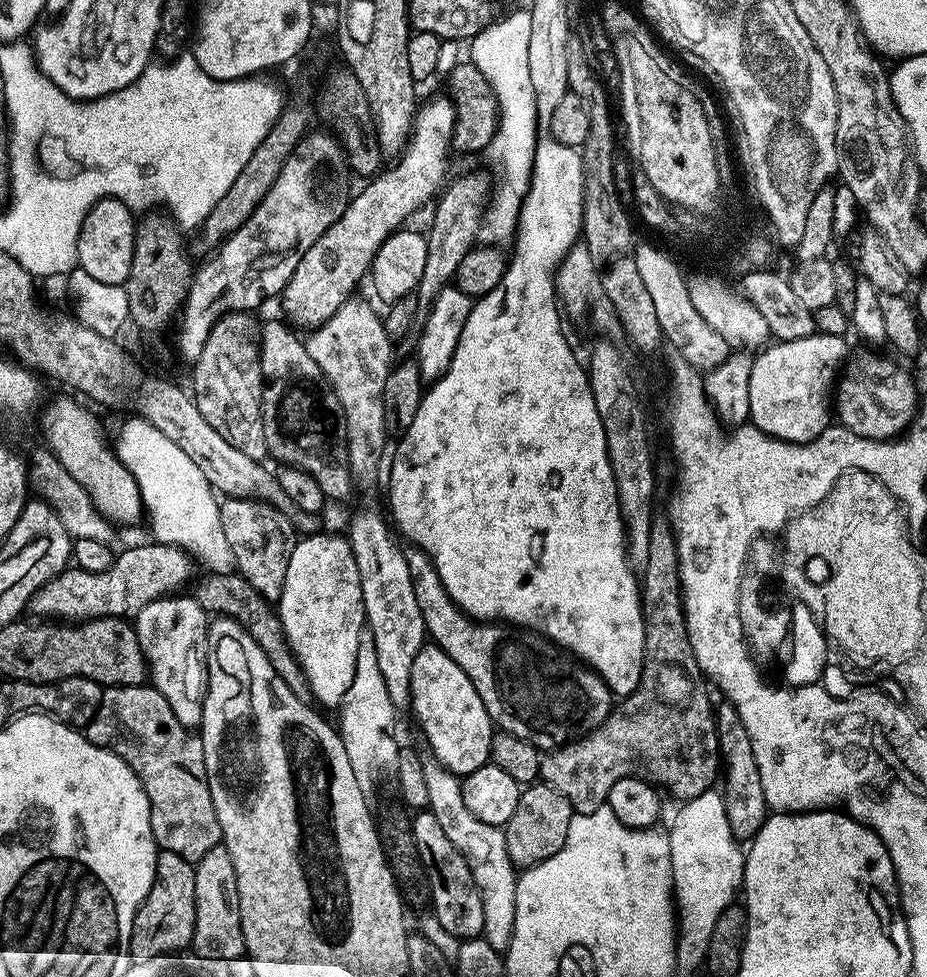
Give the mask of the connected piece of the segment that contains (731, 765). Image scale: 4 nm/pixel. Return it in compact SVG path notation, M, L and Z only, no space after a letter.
M720 702L715 705L716 733L722 757L722 795L725 802L726 817L736 841L750 842L762 830L770 815L766 794L762 794L762 774L758 774L758 762L754 759L754 746L750 746L750 734L738 718L738 710L733 704Z

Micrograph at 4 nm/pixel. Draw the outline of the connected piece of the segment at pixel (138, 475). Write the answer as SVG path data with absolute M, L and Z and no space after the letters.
M133 418L121 426L120 437L114 440L114 451L126 466L126 470L130 470L130 474L138 482L146 521L148 520L149 526L152 527L151 539L155 543L173 544L184 549L197 561L202 560L208 572L217 572L218 574L236 572L234 553L230 550L230 546L226 542L226 534L222 534L220 525L221 501L212 485L209 484L206 474L202 474L202 470L198 470L198 465L180 447L174 446L174 442L170 442L170 438L166 438L166 434L162 434L162 430L158 430L150 422Z

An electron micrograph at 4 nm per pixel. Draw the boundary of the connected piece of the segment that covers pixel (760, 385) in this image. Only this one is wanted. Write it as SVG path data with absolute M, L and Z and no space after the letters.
M822 332L812 333L806 338L775 341L761 349L755 355L751 366L749 421L777 440L790 441L792 444L806 444L812 441L831 425L832 391L838 367L847 359L849 350L842 337Z

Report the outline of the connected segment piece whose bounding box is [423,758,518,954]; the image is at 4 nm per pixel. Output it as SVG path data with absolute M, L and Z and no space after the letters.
M435 758L425 759L423 765L428 795L427 811L432 812L434 818L438 818L446 838L450 838L450 842L454 842L454 846L458 846L458 850L466 858L470 874L474 874L474 882L478 886L478 894L482 894L482 938L490 942L496 952L503 954L508 951L508 943L514 930L514 894L518 875L518 869L506 850L503 827L482 822L474 818L470 810L466 810L466 798L462 798L461 777L443 768Z

